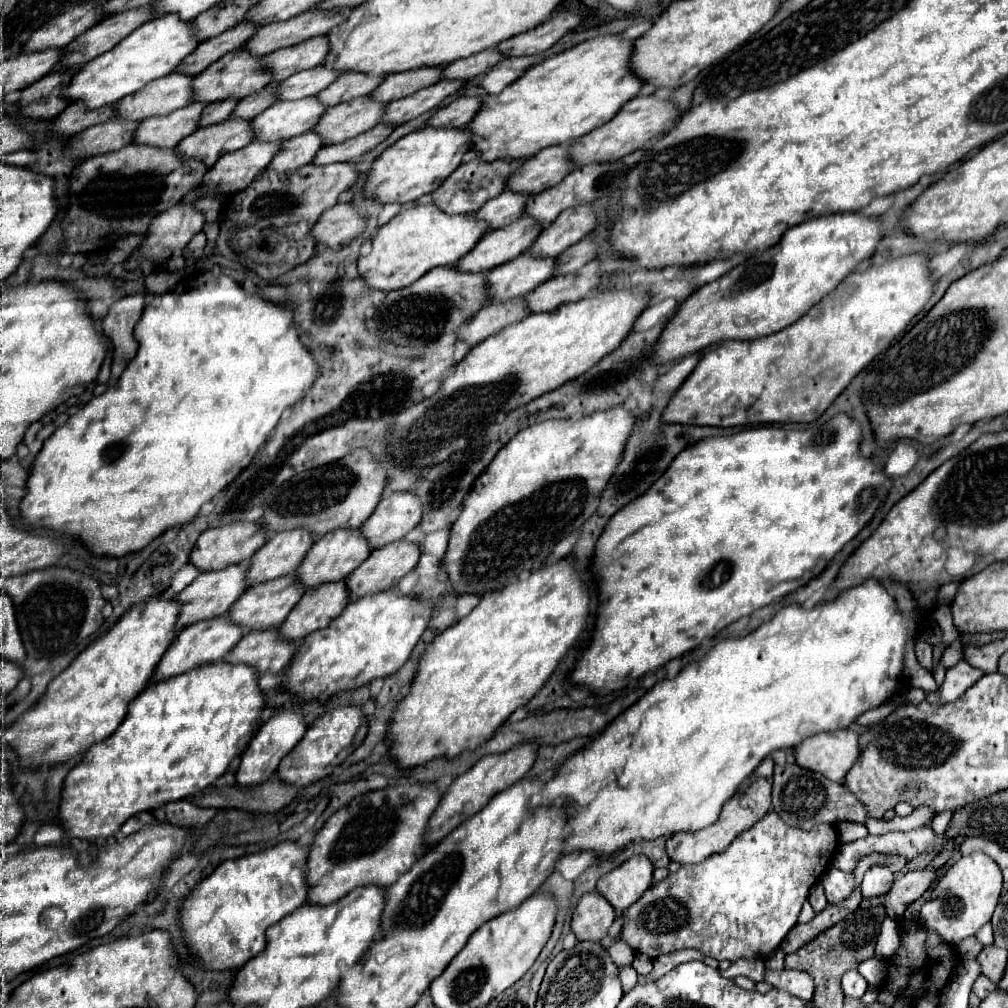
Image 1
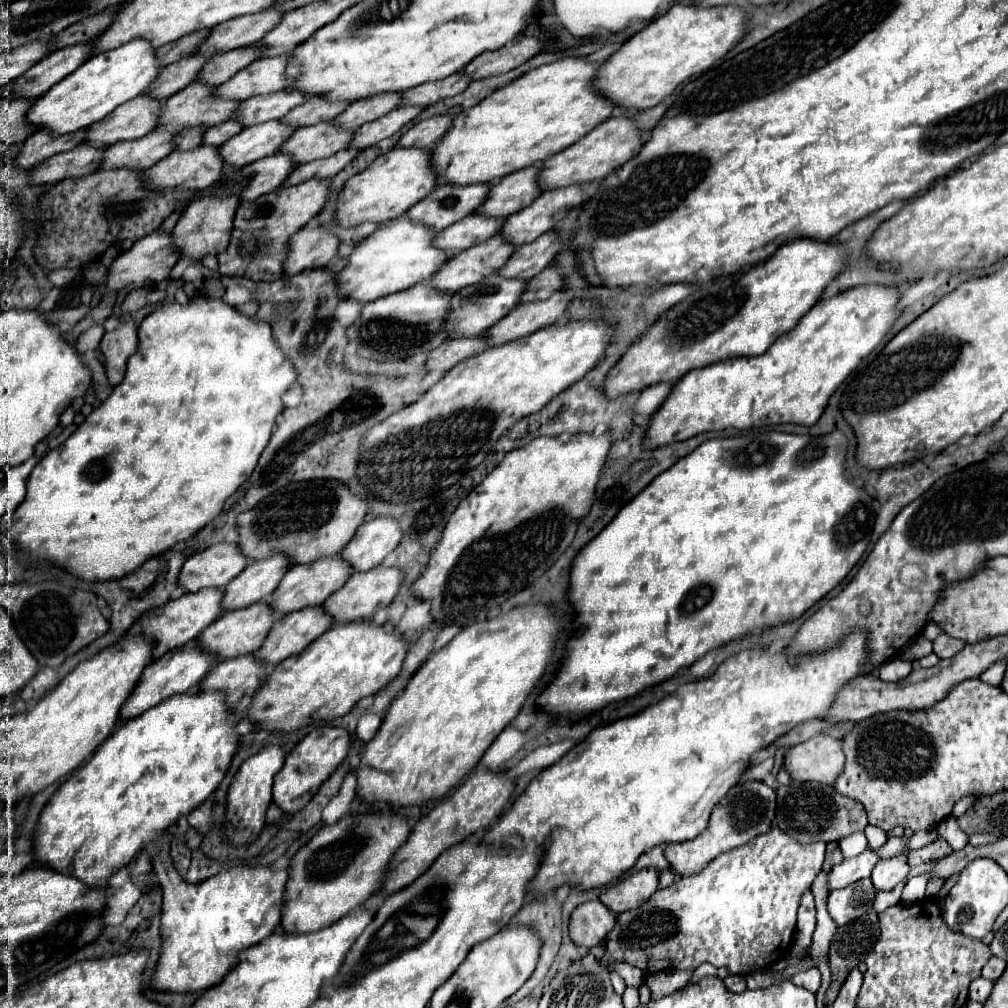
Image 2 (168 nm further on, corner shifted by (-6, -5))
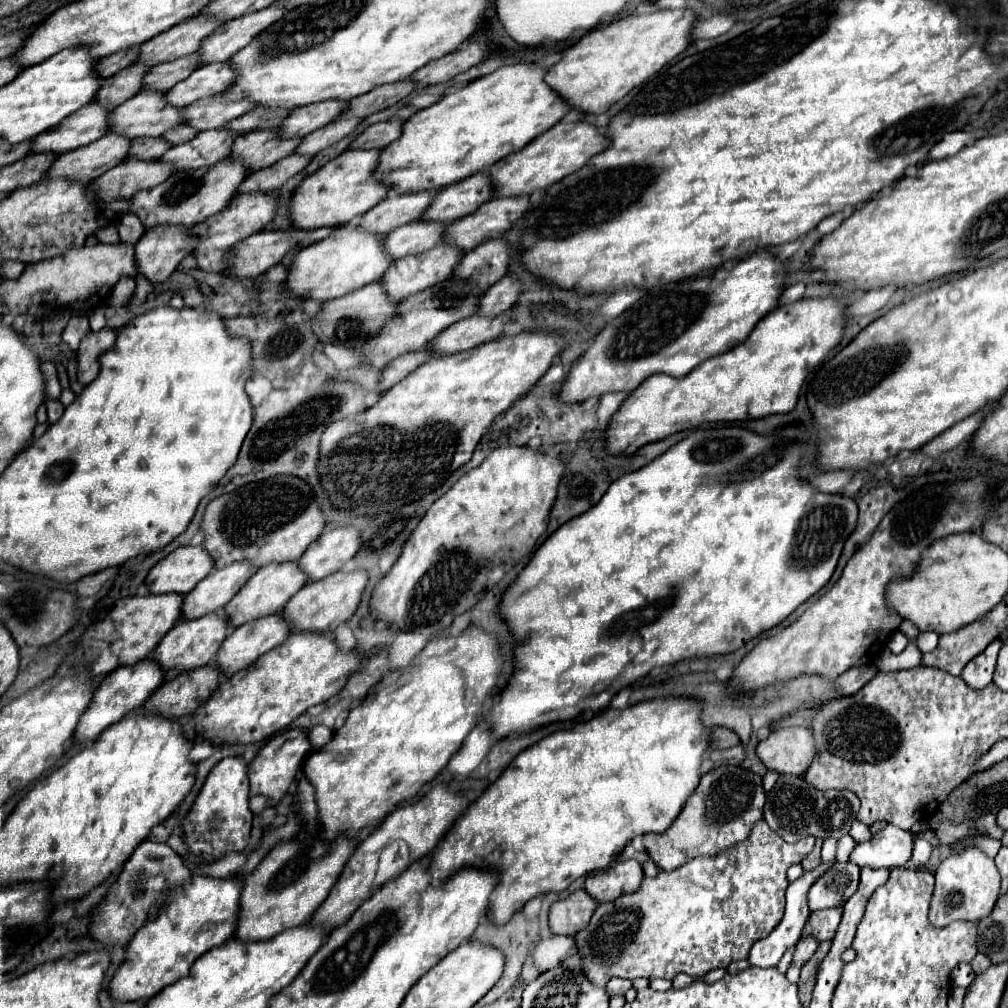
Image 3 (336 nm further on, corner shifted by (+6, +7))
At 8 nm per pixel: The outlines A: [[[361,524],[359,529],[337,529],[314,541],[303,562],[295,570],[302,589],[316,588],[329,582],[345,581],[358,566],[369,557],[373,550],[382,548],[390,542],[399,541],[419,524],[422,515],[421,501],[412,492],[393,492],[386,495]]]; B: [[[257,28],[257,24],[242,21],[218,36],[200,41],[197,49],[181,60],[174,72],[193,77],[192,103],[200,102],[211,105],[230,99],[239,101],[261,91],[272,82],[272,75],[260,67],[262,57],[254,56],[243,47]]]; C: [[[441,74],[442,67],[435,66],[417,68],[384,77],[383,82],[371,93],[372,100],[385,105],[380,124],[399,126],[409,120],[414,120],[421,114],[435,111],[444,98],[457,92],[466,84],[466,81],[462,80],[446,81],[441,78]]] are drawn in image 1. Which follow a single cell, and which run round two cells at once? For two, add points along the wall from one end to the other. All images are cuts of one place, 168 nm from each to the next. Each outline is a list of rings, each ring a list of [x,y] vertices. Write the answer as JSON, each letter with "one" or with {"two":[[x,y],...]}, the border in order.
{"A":{"two":[[359,529],[359,534],[372,550]]},"B":{"two":[[242,47],[225,53],[193,77]]},"C":{"two":[[441,80],[413,92],[385,105]]}}

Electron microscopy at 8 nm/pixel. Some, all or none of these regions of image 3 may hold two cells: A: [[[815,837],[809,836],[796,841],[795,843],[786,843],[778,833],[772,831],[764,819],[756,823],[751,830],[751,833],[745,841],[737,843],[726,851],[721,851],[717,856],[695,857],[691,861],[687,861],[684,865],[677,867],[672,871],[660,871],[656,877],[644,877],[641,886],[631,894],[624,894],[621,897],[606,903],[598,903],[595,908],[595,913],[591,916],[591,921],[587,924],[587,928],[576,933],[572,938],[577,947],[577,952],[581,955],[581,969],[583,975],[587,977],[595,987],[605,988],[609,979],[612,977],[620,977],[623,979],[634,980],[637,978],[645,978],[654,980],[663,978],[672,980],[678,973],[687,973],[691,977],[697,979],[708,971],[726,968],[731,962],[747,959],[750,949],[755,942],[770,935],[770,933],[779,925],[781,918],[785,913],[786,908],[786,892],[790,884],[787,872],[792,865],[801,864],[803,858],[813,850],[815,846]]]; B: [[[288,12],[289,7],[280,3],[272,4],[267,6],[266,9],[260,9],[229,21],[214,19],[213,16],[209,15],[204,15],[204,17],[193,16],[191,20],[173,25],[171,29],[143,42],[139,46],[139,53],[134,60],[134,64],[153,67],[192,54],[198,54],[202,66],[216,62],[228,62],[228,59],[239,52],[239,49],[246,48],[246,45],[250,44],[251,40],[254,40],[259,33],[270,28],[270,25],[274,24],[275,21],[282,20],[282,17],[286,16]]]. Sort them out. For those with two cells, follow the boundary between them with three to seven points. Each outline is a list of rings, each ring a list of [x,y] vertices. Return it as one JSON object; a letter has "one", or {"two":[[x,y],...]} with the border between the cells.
{"A":"one","B":{"two":[[225,22],[201,42],[195,53]]}}

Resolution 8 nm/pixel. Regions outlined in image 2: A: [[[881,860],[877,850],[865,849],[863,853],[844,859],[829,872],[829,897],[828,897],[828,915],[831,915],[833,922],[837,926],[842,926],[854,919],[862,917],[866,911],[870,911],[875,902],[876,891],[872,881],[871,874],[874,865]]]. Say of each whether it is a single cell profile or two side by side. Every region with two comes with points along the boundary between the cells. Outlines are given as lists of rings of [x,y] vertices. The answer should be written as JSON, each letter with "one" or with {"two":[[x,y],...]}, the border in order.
{"A":{"two":[[869,878],[863,877],[846,886],[830,890]]}}

